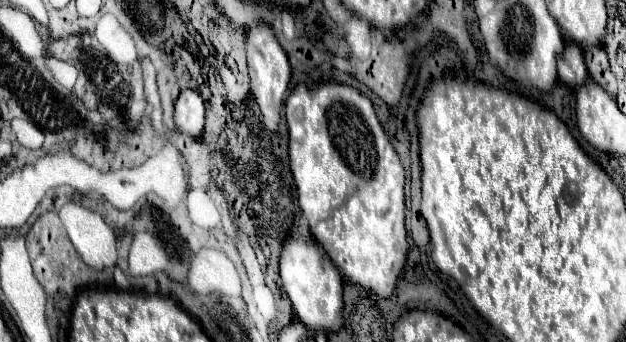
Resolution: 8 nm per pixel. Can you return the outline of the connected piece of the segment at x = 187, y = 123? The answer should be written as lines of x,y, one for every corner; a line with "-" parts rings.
187,88
175,100
175,126
193,138
203,134
205,100
201,98
201,94
197,90

